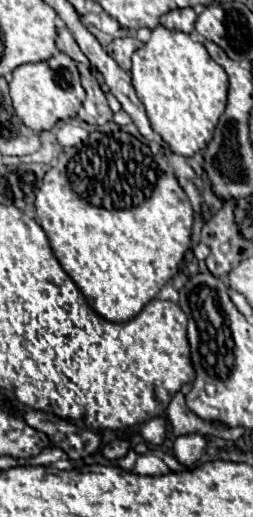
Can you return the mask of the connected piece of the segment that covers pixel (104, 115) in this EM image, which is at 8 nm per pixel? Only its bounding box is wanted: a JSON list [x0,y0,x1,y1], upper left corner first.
[77,63,113,126]

